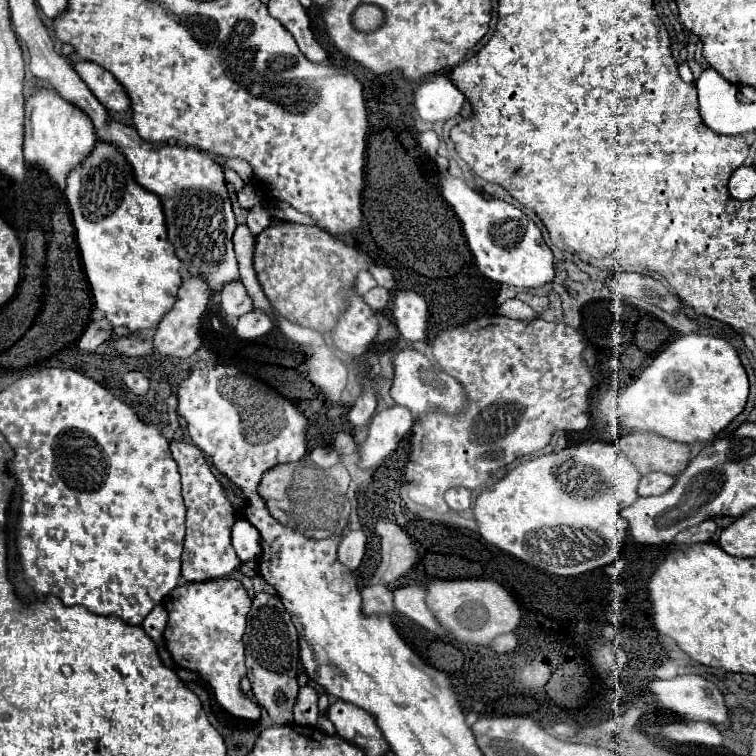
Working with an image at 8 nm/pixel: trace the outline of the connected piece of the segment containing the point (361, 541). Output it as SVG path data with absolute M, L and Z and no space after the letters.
M350 530L342 536L340 548L338 548L338 560L348 566L350 570L356 570L364 558L366 552L366 536L362 530Z

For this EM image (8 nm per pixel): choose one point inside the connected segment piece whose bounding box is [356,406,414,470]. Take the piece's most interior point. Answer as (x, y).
(387, 427)

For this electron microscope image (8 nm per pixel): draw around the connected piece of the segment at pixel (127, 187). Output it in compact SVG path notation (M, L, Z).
M96 140L86 160L68 174L64 194L70 204L76 240L96 308L104 312L114 328L122 326L134 332L158 326L162 316L172 310L176 292L182 284L182 260L176 256L176 250L166 236L166 220L160 198L136 182L134 170L126 156L114 144L104 140Z

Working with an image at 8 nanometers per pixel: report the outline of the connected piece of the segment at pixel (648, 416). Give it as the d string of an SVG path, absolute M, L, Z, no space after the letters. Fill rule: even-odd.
M686 334L676 338L632 386L616 396L616 410L630 430L652 430L682 444L710 442L744 410L749 388L738 352L726 340Z

